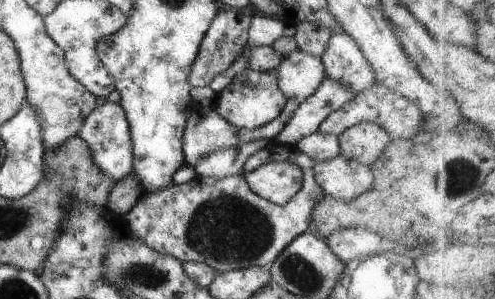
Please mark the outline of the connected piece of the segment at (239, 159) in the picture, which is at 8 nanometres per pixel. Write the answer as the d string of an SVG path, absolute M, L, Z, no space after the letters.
M259 138L241 143L237 147L215 150L198 161L197 166L194 167L196 175L216 178L237 175L242 172L242 167L247 159L265 147L268 142L269 140L265 138Z

